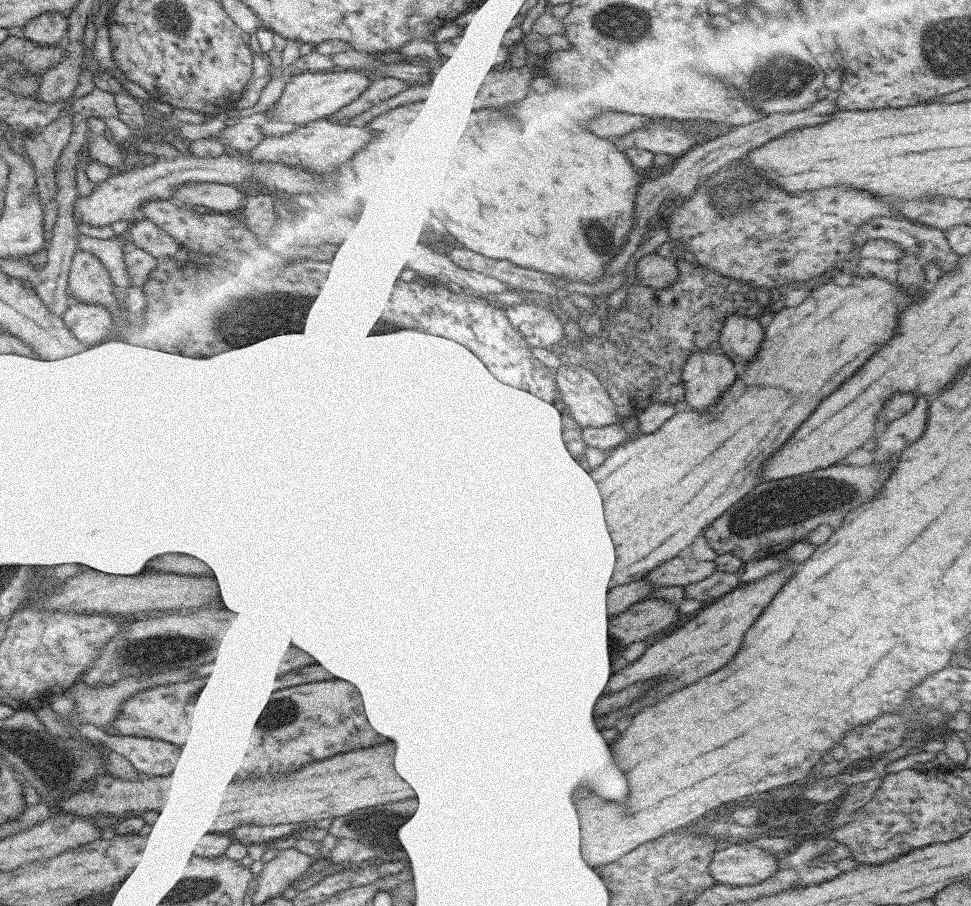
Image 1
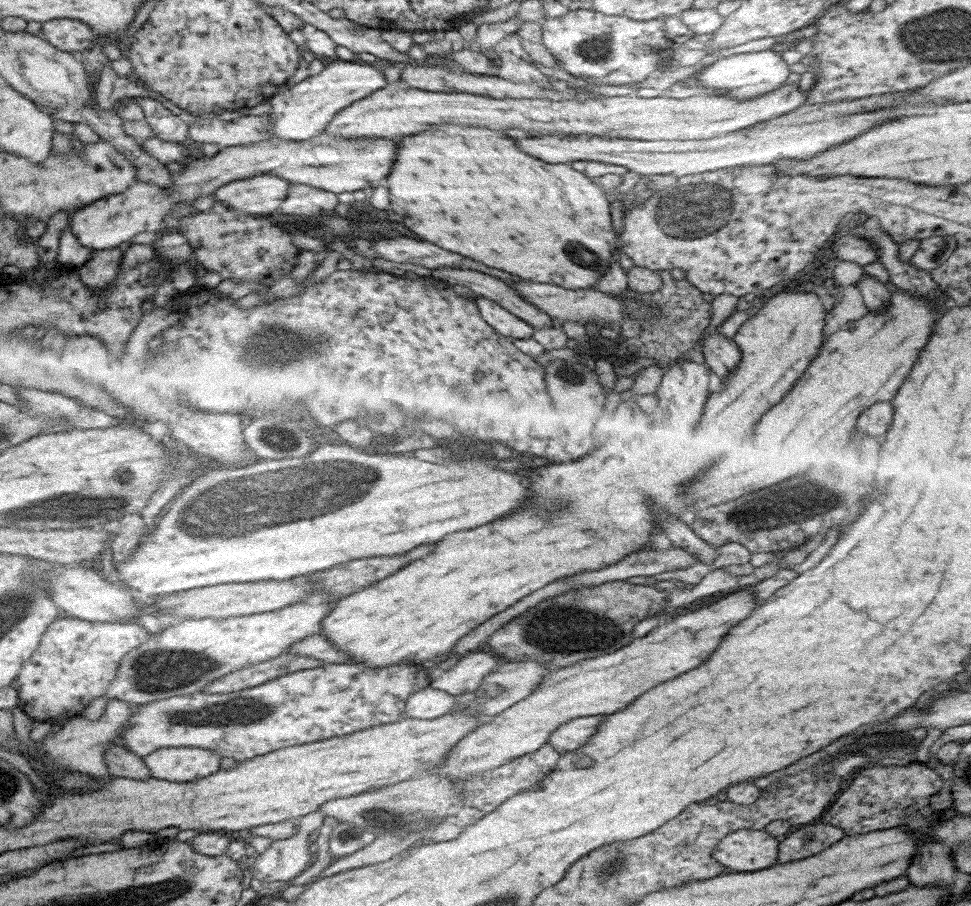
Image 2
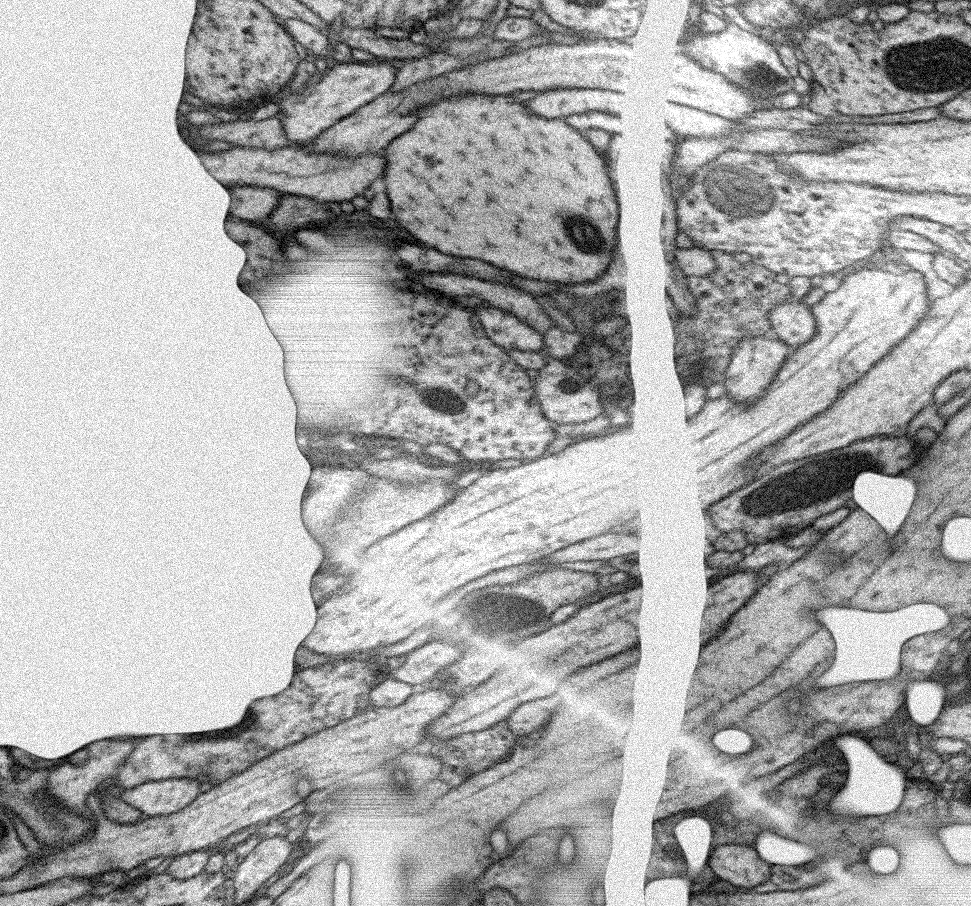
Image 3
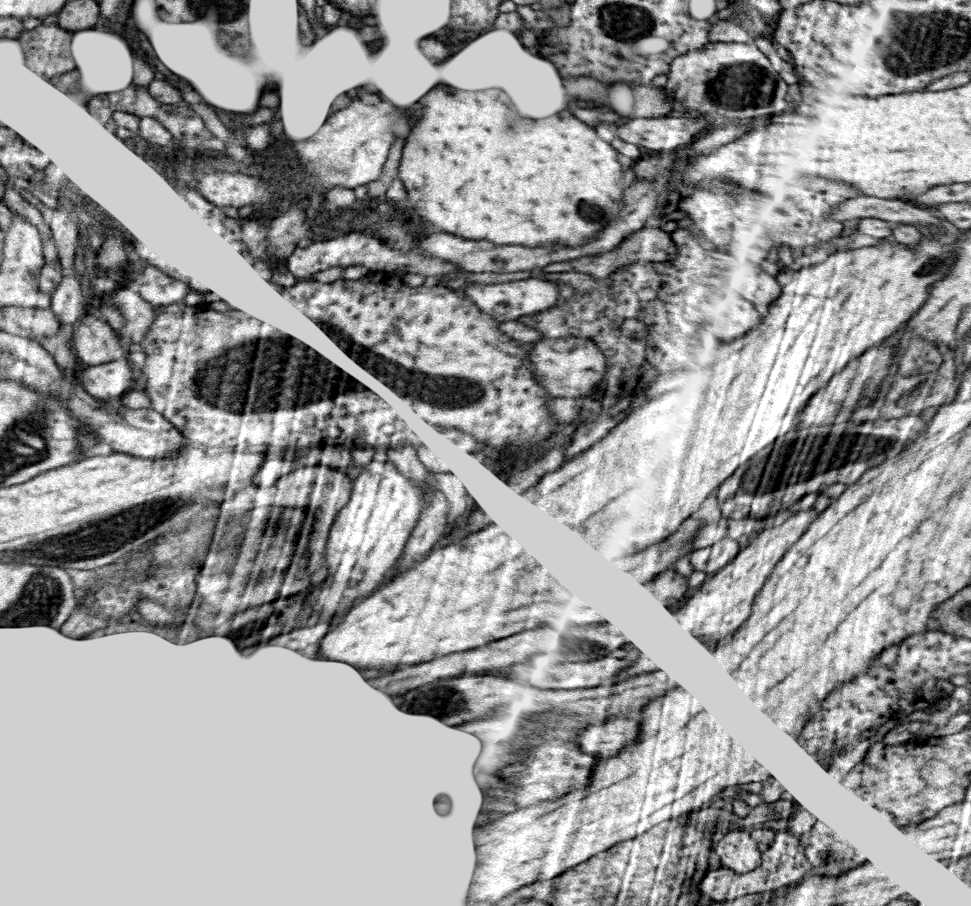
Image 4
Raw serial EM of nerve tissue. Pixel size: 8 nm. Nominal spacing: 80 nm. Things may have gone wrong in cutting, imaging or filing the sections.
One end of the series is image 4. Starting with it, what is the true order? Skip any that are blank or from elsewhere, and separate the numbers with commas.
4, 1, 3, 2

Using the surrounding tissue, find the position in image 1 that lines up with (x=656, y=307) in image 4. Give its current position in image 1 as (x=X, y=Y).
(x=645, y=342)

